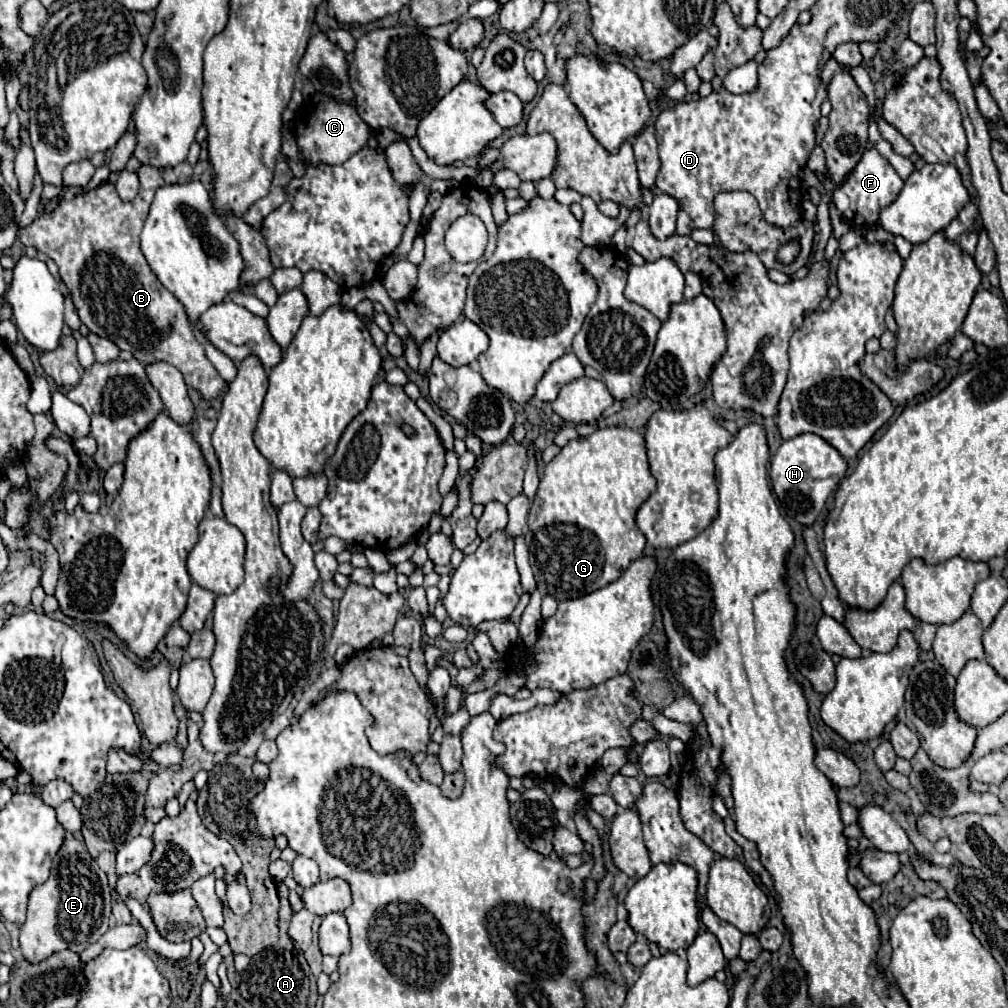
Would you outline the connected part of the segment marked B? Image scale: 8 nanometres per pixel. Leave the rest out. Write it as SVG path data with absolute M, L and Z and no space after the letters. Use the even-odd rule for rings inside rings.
M144 165L140 169L140 191L134 201L124 203L112 183L102 183L100 187L76 195L72 201L62 201L54 213L40 215L34 223L20 229L20 241L24 245L34 245L38 251L46 253L48 257L56 259L60 267L60 277L64 279L68 291L72 293L72 301L76 305L80 321L96 335L108 337L118 349L130 351L142 365L154 361L166 361L174 365L182 375L186 385L198 389L202 397L214 399L226 385L226 381L218 375L214 365L206 359L202 343L196 339L194 327L186 317L184 305L158 281L152 273L150 265L146 263L140 251L140 231L148 217L150 203L158 187L164 185L160 171L156 167Z

